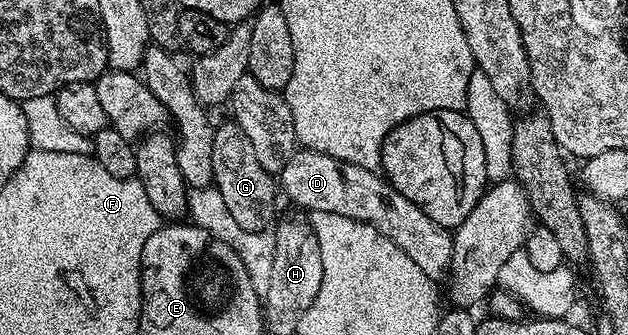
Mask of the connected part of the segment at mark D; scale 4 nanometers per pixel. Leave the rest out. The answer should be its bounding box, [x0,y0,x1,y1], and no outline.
[280,150,454,281]

